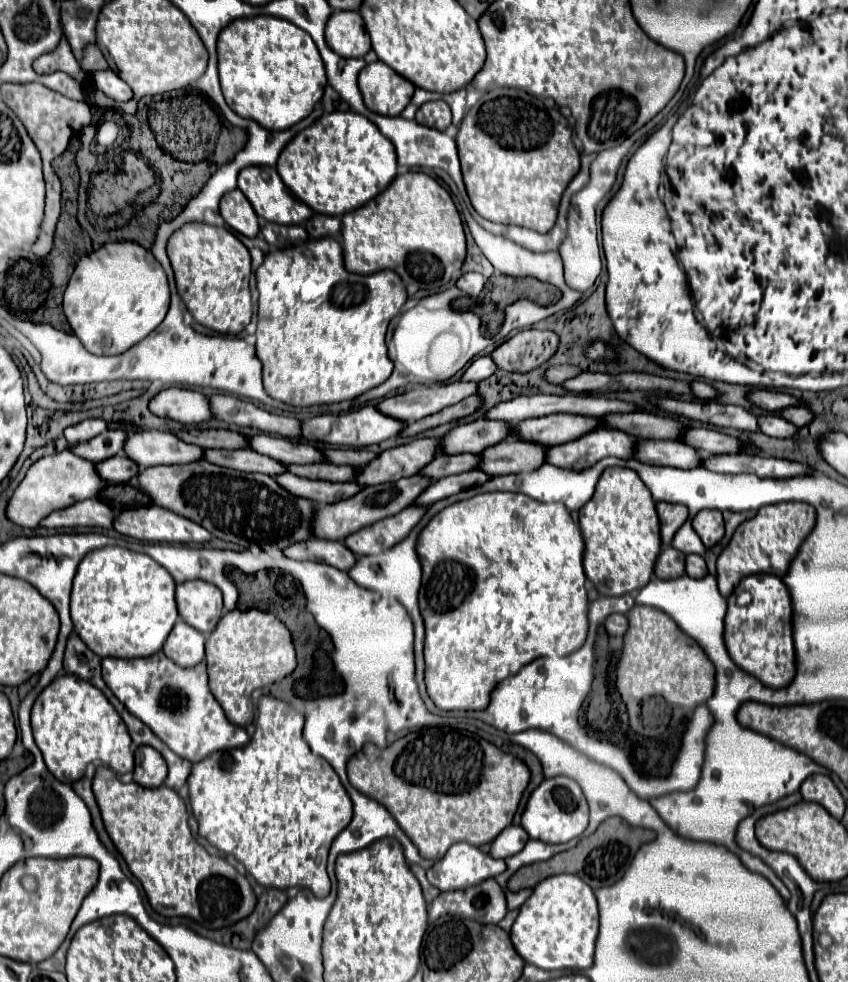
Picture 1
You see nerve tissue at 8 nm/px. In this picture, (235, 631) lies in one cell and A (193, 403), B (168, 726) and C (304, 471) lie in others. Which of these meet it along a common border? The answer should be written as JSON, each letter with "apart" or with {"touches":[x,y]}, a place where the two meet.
{"A":"apart","B":{"touches":[217,700]},"C":"apart"}

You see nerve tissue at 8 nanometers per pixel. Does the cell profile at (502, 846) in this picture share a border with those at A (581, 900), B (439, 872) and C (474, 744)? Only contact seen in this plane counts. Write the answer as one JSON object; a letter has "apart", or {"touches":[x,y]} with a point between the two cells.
{"A":"apart","B":{"touches":[496,857]},"C":{"touches":[500,833]}}

